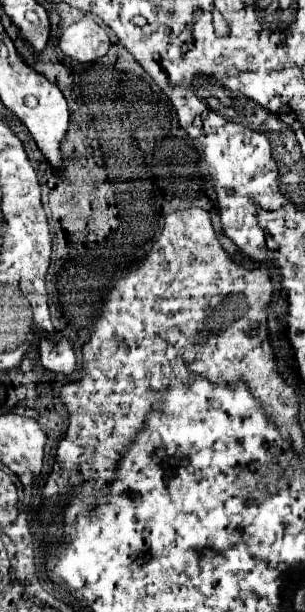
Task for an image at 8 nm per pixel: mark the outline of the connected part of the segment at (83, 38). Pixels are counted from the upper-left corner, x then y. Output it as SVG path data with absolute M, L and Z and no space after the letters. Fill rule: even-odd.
M83 17L79 23L69 25L59 39L61 51L75 61L101 59L107 53L109 45L111 41L105 29L97 25L91 17Z

